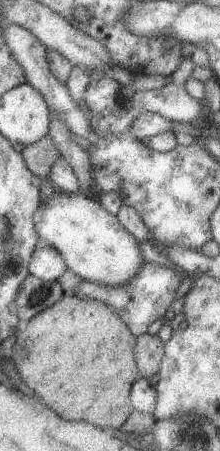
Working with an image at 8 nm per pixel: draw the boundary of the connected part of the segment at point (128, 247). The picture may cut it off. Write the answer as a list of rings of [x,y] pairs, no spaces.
[[[56,190],[56,193],[41,205],[43,211],[38,235],[60,251],[68,269],[83,280],[99,282],[106,286],[120,286],[129,283],[142,270],[144,263],[140,241],[125,230],[117,215],[107,211],[100,201],[81,193],[72,194]]]

